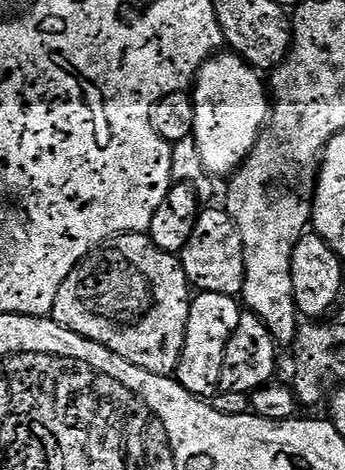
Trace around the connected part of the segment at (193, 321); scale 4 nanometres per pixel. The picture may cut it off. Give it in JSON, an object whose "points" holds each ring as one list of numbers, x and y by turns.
{"points":[[202,291,193,298,186,321,184,348,174,378,196,398,212,401,215,395,221,394,222,353,226,353,226,341,230,341,230,333,234,333,240,314,241,304,233,296]]}

